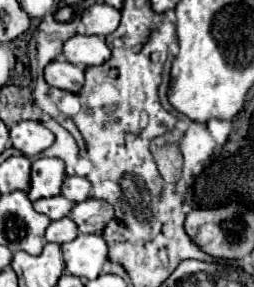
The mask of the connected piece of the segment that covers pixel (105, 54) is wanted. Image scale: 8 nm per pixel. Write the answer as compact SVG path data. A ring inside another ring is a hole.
M73 36L63 46L63 56L75 66L99 66L111 58L103 36Z

